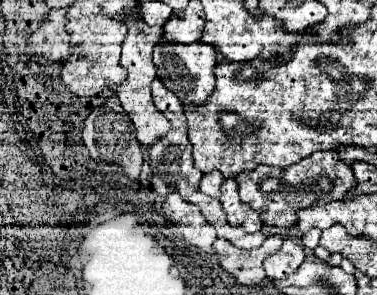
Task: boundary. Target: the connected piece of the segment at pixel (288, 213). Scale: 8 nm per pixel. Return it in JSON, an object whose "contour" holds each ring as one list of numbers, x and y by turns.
{"contour":[[338,148,314,152,312,156,292,164,286,170,278,170,274,166,258,166,256,170,240,172,236,178,240,188,240,200,254,208,262,222,278,228,292,228,298,222,296,212,314,204,328,204,334,200,342,200,344,192,354,188,354,174,348,162,338,156]]}

